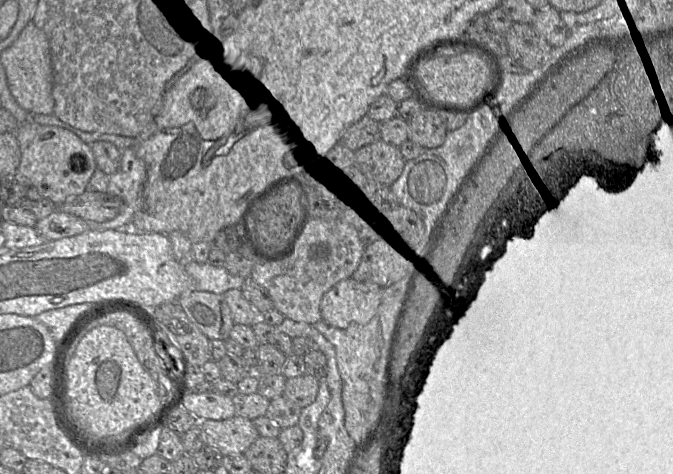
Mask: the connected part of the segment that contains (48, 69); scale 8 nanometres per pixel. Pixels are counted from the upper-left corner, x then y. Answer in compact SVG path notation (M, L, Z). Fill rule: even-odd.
M34 22L22 30L16 41L1 53L9 90L18 105L28 113L52 114L52 63L45 33Z

